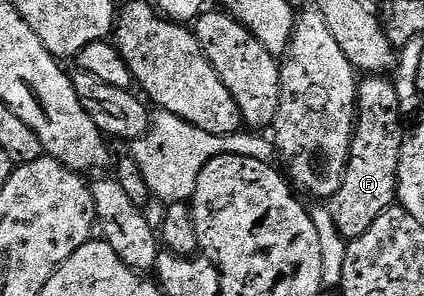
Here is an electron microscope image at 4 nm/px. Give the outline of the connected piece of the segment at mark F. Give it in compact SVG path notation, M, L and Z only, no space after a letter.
M369 76L363 78L359 82L358 86L358 95L357 95L357 105L355 107L355 125L353 132L353 140L350 142L350 153L349 153L349 161L348 165L344 170L344 174L342 176L341 187L338 190L337 194L334 196L332 200L332 221L337 229L337 231L345 238L346 241L354 240L360 236L363 236L364 233L371 228L372 222L376 221L377 217L383 215L383 213L387 210L387 208L393 206L395 201L397 200L397 190L398 190L398 171L399 171L399 159L400 153L403 149L403 141L405 139L406 133L403 127L402 131L402 122L404 123L404 116L401 112L401 107L399 105L399 97L397 86L385 76Z

